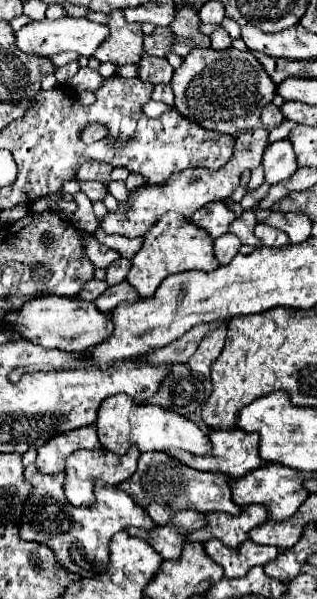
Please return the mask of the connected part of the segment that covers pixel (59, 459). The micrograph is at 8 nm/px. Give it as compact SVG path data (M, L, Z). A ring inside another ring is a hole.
M83 426L79 430L71 430L67 434L59 434L51 438L45 446L41 446L37 452L37 468L43 474L55 474L65 470L65 460L75 450L101 450L101 442L97 438L97 426Z

